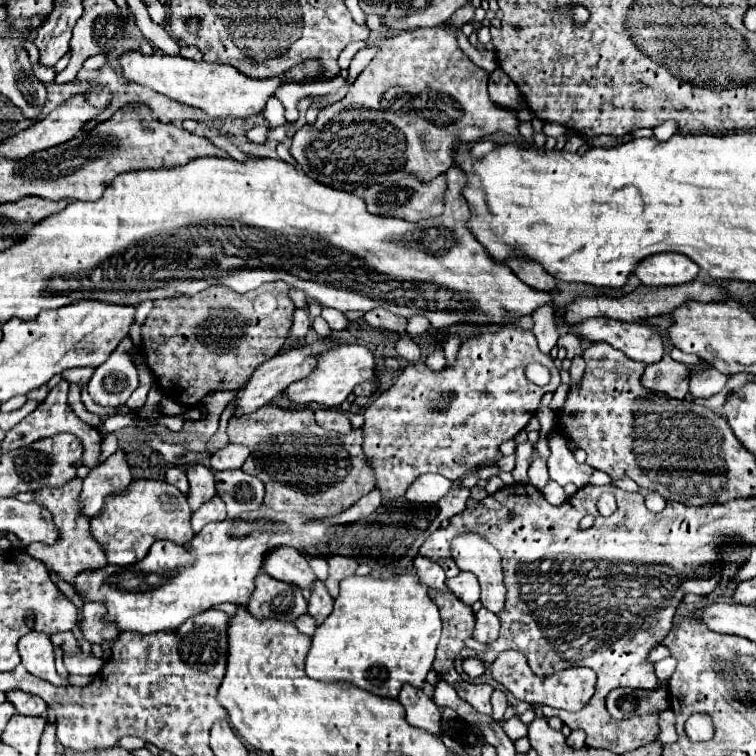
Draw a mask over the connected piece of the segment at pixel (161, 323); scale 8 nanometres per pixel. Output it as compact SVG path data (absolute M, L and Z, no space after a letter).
M273 283L273 293L267 293L265 289L249 291L247 295L235 293L233 289L215 285L207 287L205 291L197 295L179 295L179 297L169 297L169 299L159 299L155 301L153 311L149 313L147 321L141 327L141 353L149 367L153 369L155 377L159 379L161 389L165 389L165 395L175 397L183 405L197 405L207 393L213 391L235 391L243 389L247 383L247 377L267 359L275 357L281 347L287 343L287 333L293 323L293 311L295 305L289 299L289 289L283 285L283 291L275 287Z

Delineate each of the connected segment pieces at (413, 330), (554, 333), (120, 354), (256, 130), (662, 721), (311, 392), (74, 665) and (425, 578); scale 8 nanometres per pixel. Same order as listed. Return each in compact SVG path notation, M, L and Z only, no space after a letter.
M415 315L408 318L405 332L410 335L417 335L426 332L430 326L431 324L426 317L422 315Z
M548 305L539 307L532 319L535 322L532 331L537 338L538 347L541 352L549 354L560 336L553 308Z
M125 337L119 343L119 349L111 353L111 357L95 369L87 385L87 391L97 405L121 407L139 385L137 367L129 355L131 347L131 337Z
M259 125L259 127L253 127L247 131L247 139L253 143L263 143L267 139L267 135L269 135L269 127L265 127L265 125Z
M673 709L659 711L659 737L657 737L657 741L661 741L661 743L675 743L677 741Z
M341 345L339 349L325 351L319 357L319 365L315 367L315 371L309 377L291 383L285 395L301 407L311 407L313 403L321 407L339 407L353 393L355 385L373 379L375 375L377 375L377 361L375 355L365 345Z
M75 655L75 657L65 657L65 667L69 675L95 675L103 667L103 661L93 657L93 655Z
M417 557L415 559L415 569L417 569L419 581L423 581L423 585L427 585L431 589L447 591L445 589L445 573L437 563L433 563L433 561L425 559L425 557Z

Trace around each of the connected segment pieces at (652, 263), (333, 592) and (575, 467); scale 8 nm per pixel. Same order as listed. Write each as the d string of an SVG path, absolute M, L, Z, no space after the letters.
M657 253L639 261L635 275L643 285L683 285L691 283L699 273L699 267L681 253Z
M335 555L335 557L329 557L327 563L329 563L329 577L325 579L325 587L329 589L331 597L337 597L337 593L339 593L339 581L355 573L357 561L351 559L351 557Z
M549 433L549 449L551 457L547 459L547 469L549 469L549 479L557 481L559 485L575 483L577 487L589 485L589 479L595 469L591 469L587 463L575 463L571 455L563 453L563 437L559 433Z

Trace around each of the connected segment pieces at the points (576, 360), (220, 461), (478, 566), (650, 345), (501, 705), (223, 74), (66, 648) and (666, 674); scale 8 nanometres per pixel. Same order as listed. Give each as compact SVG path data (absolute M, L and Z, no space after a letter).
M583 355L573 357L571 367L569 367L569 373L571 373L571 387L573 387L573 385L577 385L577 381L579 381L579 379L581 379L581 375L583 375L583 371L585 371L585 361L583 361Z
M227 445L227 447L223 447L223 449L219 449L219 451L213 453L211 467L215 471L239 469L247 457L249 457L247 447L243 447L243 445Z
M479 535L459 537L453 541L451 557L455 559L461 571L471 571L477 575L481 585L481 603L491 613L499 613L505 605L505 585L501 573L501 555L499 551L485 543Z
M599 317L597 323L583 321L579 325L573 325L571 331L577 337L585 337L591 343L595 343L595 341L607 341L615 349L621 349L629 359L641 361L645 365L655 363L655 361L659 361L663 357L663 339L661 339L661 333L655 331L655 329L651 329L651 327L647 327L647 325L643 325L643 323L623 323L623 321L611 321L611 319Z
M495 689L493 695L491 695L491 705L493 705L493 715L491 715L491 717L493 717L495 721L503 721L503 715L505 715L505 711L507 711L505 693L499 691L499 689Z
M125 51L119 57L119 67L125 79L151 87L153 91L167 95L173 101L197 107L213 119L245 119L249 115L257 115L281 85L281 79L249 79L231 65L205 61L197 63L193 59L171 55L141 55L139 51Z
M69 631L69 633L57 633L57 635L51 635L51 641L55 647L61 647L65 655L75 655L81 651L79 647L79 641L75 639L75 635Z
M667 657L655 663L655 675L659 681L667 681L673 671L675 671L675 657Z

